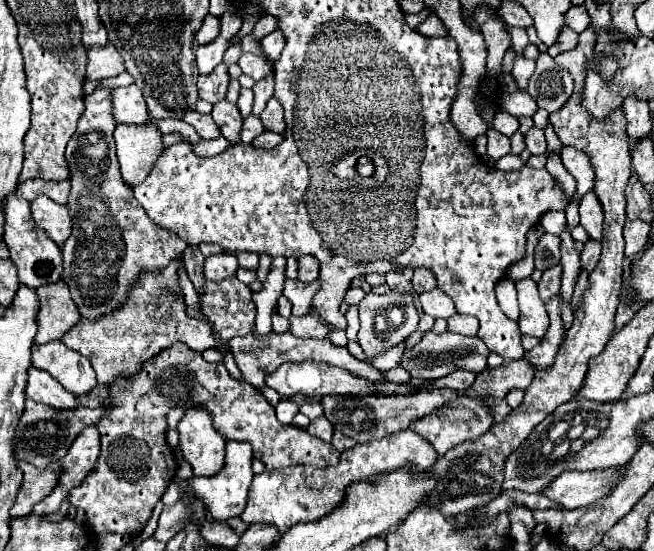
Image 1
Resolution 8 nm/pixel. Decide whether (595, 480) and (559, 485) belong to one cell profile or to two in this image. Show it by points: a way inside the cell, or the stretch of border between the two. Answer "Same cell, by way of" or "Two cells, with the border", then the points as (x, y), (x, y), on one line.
Same cell, by way of (578, 483)

